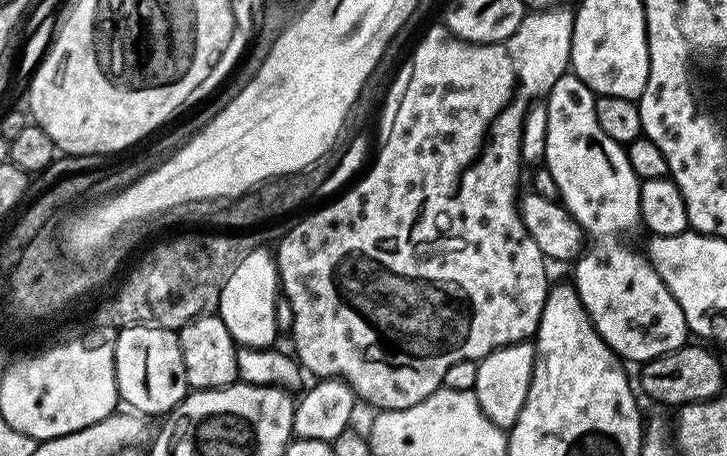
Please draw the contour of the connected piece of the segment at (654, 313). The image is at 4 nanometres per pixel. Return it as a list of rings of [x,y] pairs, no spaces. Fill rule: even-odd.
[[[566,74],[558,78],[558,82],[554,82],[554,86],[546,93],[546,150],[542,164],[553,175],[559,192],[558,199],[564,209],[574,217],[583,232],[591,237],[584,251],[574,261],[574,287],[586,314],[596,327],[596,333],[612,347],[621,361],[643,362],[684,347],[690,333],[682,314],[682,306],[678,306],[674,294],[670,294],[666,282],[662,282],[658,270],[654,270],[647,255],[641,249],[639,252],[616,237],[641,227],[641,178],[630,164],[627,147],[614,142],[614,138],[610,138],[610,134],[606,134],[602,126],[598,126],[597,99],[596,93],[591,92],[575,74]]]

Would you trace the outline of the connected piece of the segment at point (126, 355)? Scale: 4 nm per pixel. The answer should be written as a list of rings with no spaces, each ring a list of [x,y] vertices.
[[[139,324],[122,328],[115,333],[116,385],[120,400],[129,409],[149,418],[163,417],[177,408],[188,395],[186,366],[182,362],[180,337],[170,328],[153,328],[151,324]]]

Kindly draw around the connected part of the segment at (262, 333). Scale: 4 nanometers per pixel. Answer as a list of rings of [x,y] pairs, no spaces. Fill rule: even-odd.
[[[260,246],[253,247],[234,266],[226,286],[222,286],[218,315],[226,322],[226,330],[235,338],[240,348],[270,348],[276,340],[276,303],[281,303],[282,289],[276,257]]]

